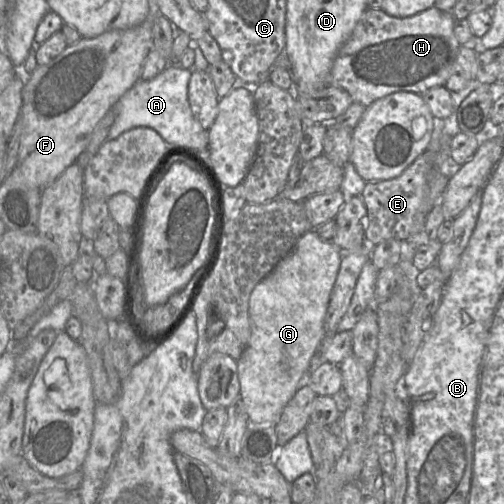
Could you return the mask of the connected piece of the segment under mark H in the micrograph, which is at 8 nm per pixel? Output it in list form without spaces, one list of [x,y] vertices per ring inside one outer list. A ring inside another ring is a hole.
[[[435,6],[404,18],[390,16],[381,8],[368,7],[338,51],[331,70],[330,84],[347,91],[354,103],[364,107],[395,92],[423,94],[432,87],[445,86],[461,47],[454,34],[455,20],[452,11],[442,11]]]

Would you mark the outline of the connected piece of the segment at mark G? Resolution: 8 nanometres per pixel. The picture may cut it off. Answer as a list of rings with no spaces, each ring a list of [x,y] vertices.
[[[312,229],[302,235],[292,251],[253,289],[249,298],[250,338],[237,360],[240,398],[249,423],[275,424],[287,403],[302,386],[312,367],[318,364],[321,346],[326,340],[323,323],[343,252],[331,241],[323,241]]]

